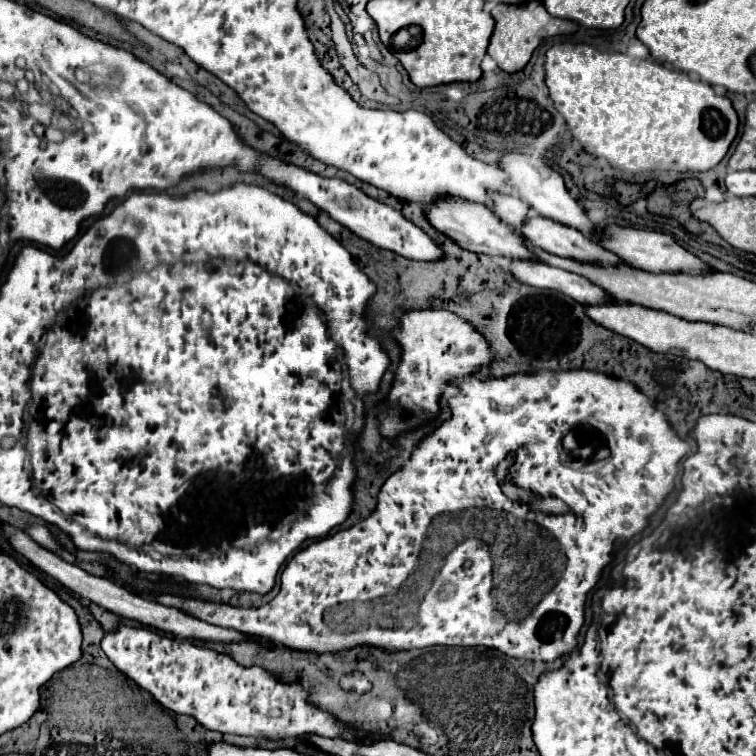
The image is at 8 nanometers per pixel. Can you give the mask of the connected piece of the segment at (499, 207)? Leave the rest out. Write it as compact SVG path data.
M488 192L490 198L490 210L500 216L502 222L506 222L512 228L520 228L524 218L530 214L530 208L516 196L506 196L502 192Z

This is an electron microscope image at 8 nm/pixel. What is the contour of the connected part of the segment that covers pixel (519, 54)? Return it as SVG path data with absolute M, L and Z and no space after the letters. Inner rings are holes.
M528 2L528 4L498 4L492 12L492 18L496 20L494 26L494 34L490 38L490 46L488 46L488 54L496 60L496 64L508 72L520 72L528 60L532 58L532 52L538 48L538 44L550 36L562 36L562 34L574 34L578 30L578 24L572 20L562 20L562 18L554 18L546 12L542 2Z

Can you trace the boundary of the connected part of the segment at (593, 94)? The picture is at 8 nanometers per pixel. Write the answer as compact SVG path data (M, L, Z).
M560 42L546 52L546 84L574 140L578 140L586 152L606 158L620 170L644 172L660 168L706 172L726 156L738 134L738 114L726 96L718 96L710 84L690 80L688 74L670 70L654 60L630 58L620 52L600 52L588 44Z

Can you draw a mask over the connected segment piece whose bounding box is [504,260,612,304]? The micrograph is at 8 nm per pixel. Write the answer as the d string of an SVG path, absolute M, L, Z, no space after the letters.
M506 260L504 270L520 284L532 288L556 290L574 298L580 304L600 304L602 300L612 300L608 292L596 288L594 284L584 280L584 276L576 276L560 268L552 268L538 260Z

